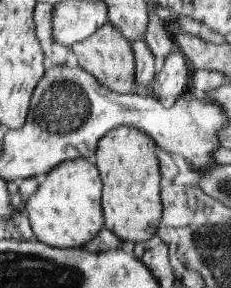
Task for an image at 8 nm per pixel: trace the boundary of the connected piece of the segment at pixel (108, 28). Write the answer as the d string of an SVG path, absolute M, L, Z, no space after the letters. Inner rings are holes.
M106 22L92 36L88 36L82 42L73 45L72 49L77 55L78 65L97 77L101 86L116 93L128 94L132 90L134 72L137 72L134 70L135 56L132 47L130 42L122 36L122 32L118 28L114 28L114 24Z

